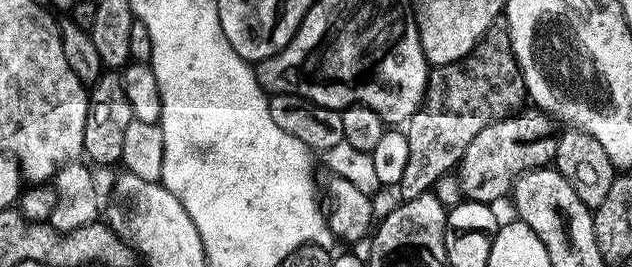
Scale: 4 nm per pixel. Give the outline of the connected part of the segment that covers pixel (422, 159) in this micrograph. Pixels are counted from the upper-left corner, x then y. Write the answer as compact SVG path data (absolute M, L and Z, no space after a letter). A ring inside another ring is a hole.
M497 21L486 29L470 53L458 61L429 70L424 100L406 124L410 154L406 156L406 170L398 185L399 198L413 199L432 191L435 183L459 164L470 141L474 141L482 129L517 114L525 103L522 64L516 60L507 26Z

